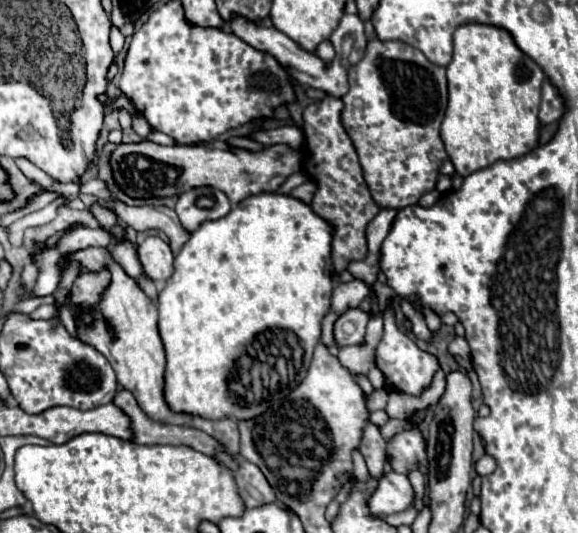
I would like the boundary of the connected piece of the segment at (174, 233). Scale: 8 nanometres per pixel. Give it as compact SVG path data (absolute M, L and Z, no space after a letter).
M117 203L117 213L135 229L135 231L147 231L147 229L161 229L169 237L169 247L173 255L181 251L181 247L187 243L191 233L179 223L179 217L173 209L167 207L129 207L125 203Z

